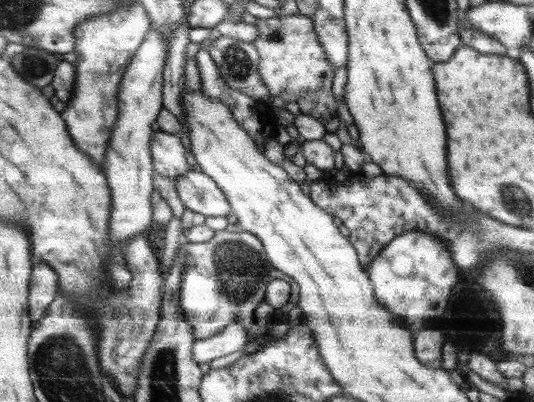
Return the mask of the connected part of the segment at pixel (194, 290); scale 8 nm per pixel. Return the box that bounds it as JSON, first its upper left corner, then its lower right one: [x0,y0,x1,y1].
[179,229,298,340]

